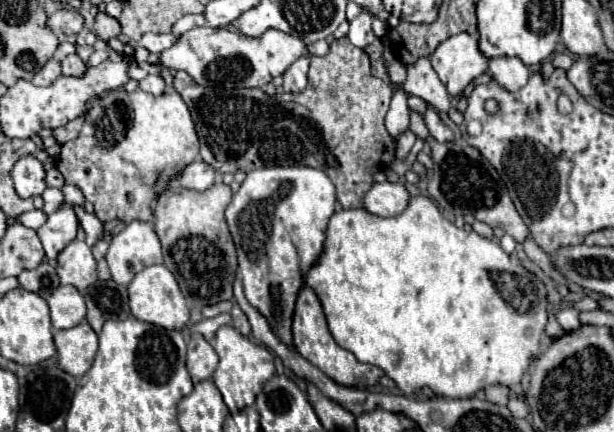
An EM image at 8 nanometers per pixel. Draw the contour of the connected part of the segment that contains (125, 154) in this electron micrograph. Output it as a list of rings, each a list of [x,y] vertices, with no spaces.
[[[114,90],[114,92],[108,92],[106,96],[102,96],[96,104],[100,104],[104,108],[106,116],[116,116],[114,112],[118,112],[118,110],[122,112],[124,146],[100,148],[98,140],[96,140],[96,128],[90,120],[86,120],[80,136],[62,146],[60,158],[56,160],[56,170],[64,176],[66,184],[74,184],[84,192],[86,200],[92,202],[94,212],[100,220],[110,222],[114,218],[120,218],[124,222],[132,222],[132,220],[148,222],[152,218],[152,200],[166,188],[166,182],[178,170],[182,170],[186,164],[190,164],[198,156],[198,136],[194,130],[190,110],[178,92],[152,96],[152,94],[142,92],[142,90],[136,90],[136,92]]]

